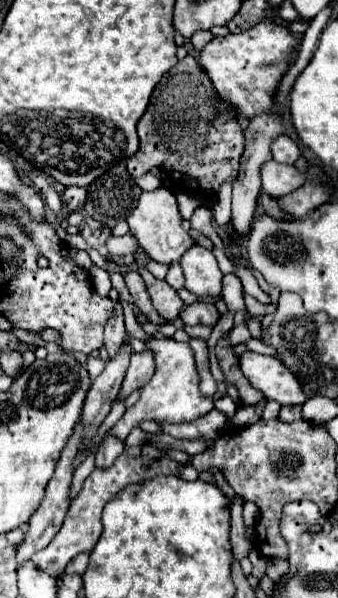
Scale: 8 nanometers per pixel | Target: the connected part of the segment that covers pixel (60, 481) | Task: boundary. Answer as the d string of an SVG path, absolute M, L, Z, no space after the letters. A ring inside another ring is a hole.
M81 423L75 427L75 435L71 435L59 463L57 463L57 469L55 469L55 475L51 477L51 481L47 483L45 487L45 497L41 501L41 505L35 509L35 513L31 515L31 519L27 521L29 529L27 529L27 535L25 535L25 541L21 543L21 546L17 550L16 559L19 565L22 565L25 561L31 559L31 555L39 549L43 549L55 535L57 531L61 529L61 523L65 519L65 513L69 509L69 487L71 487L71 479L73 479L73 459L77 457L79 453L79 443L81 443Z

